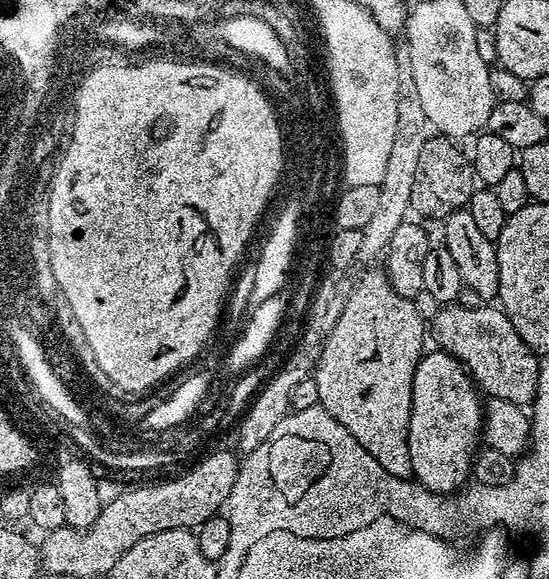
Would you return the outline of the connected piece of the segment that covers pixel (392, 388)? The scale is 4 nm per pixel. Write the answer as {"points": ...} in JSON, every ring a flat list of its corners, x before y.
{"points":[[374,270,365,271,365,276,353,283,352,293,341,317,325,338,320,360,314,369,319,407,325,408,335,420,341,422,388,474,407,479,413,472,409,444,412,387,416,367,426,352,424,320,420,317,419,310,412,305,415,303,394,290,387,271,372,271]]}

